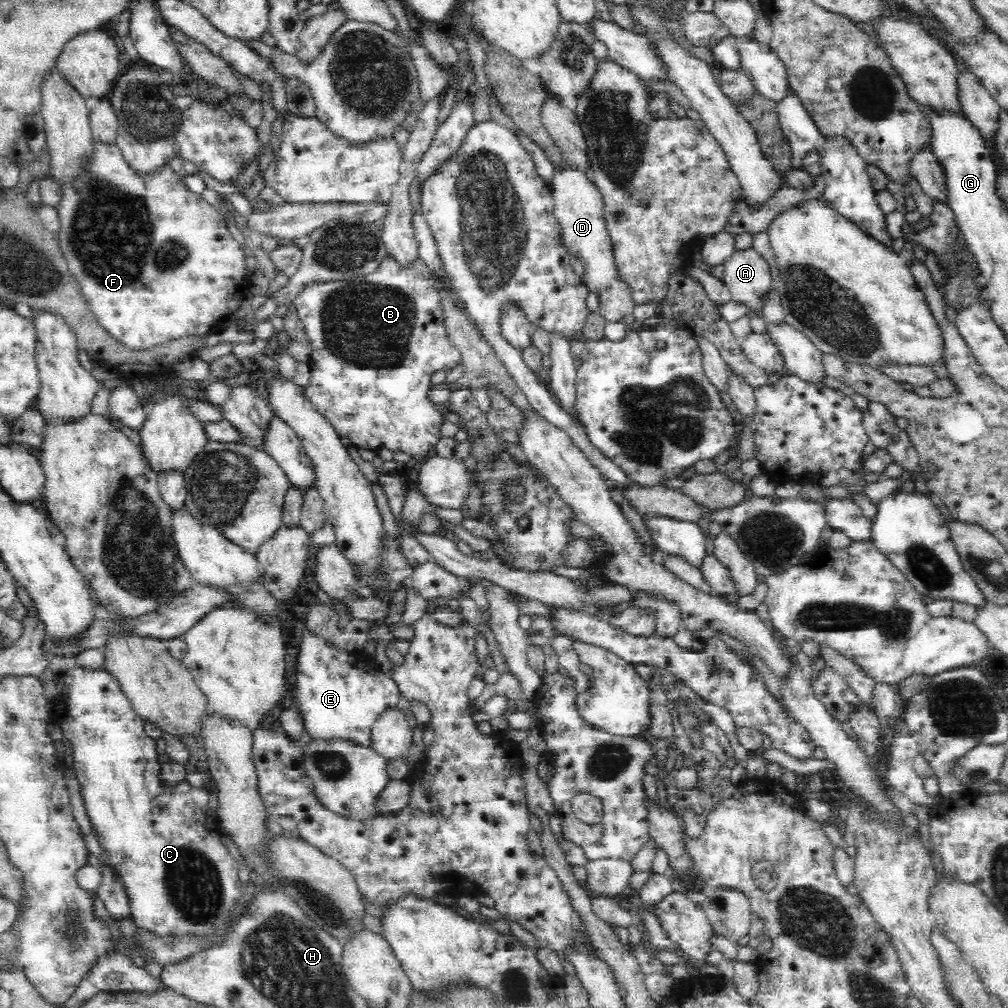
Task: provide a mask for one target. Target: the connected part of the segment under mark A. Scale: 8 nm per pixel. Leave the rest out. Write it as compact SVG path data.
M752 247L747 250L735 251L723 265L724 277L722 281L732 294L732 301L746 304L751 309L766 303L772 280L769 265L760 254Z

